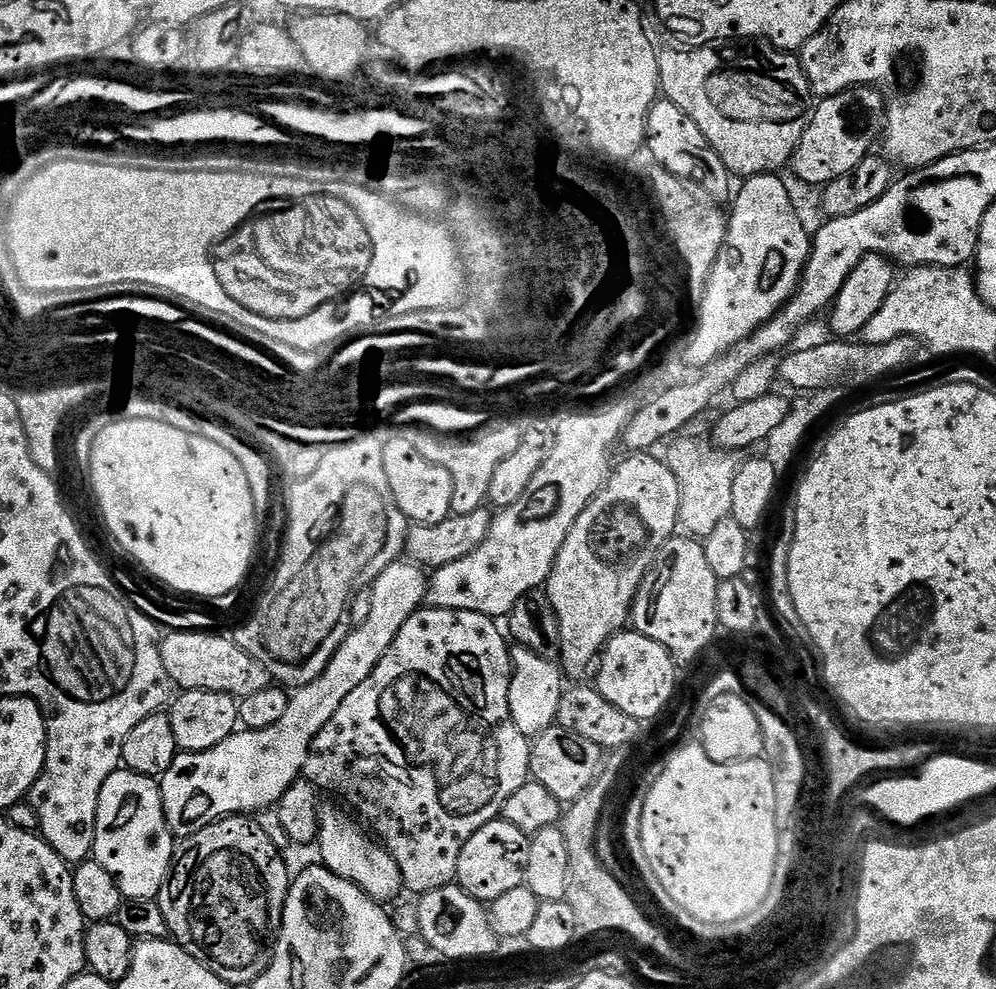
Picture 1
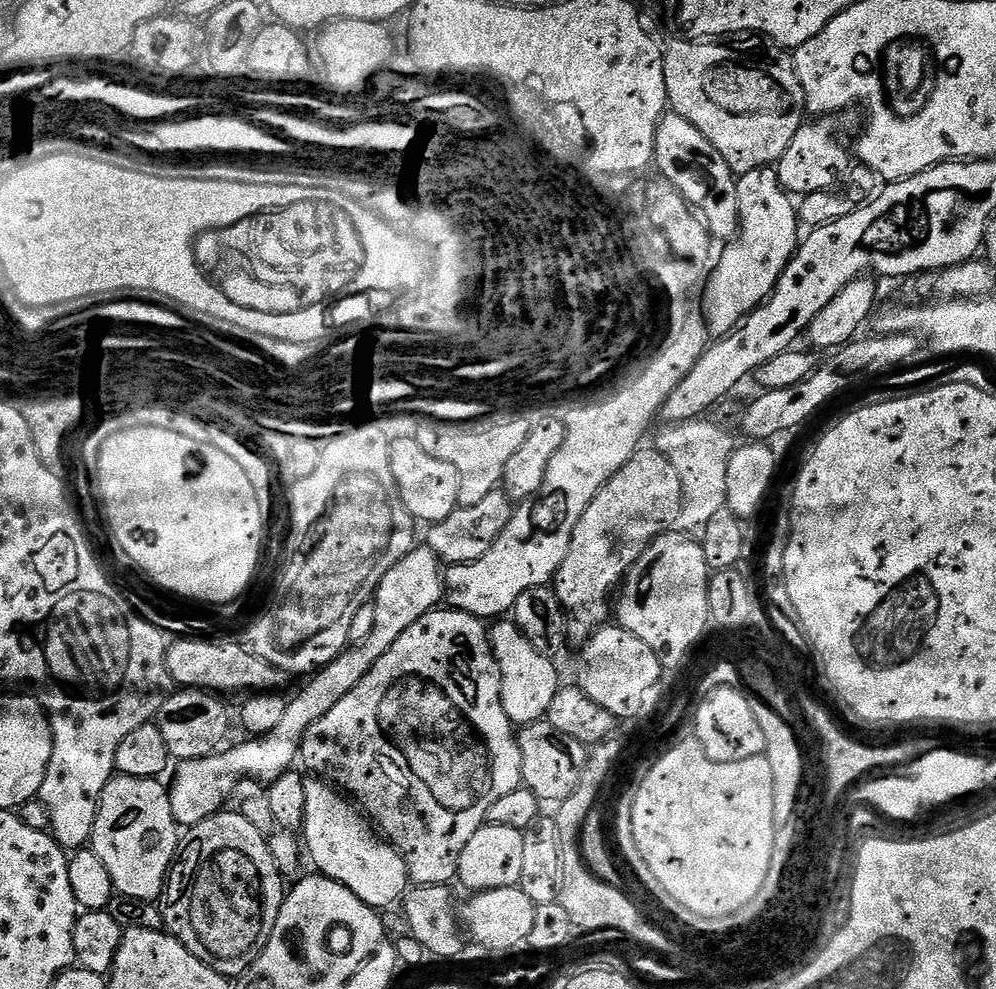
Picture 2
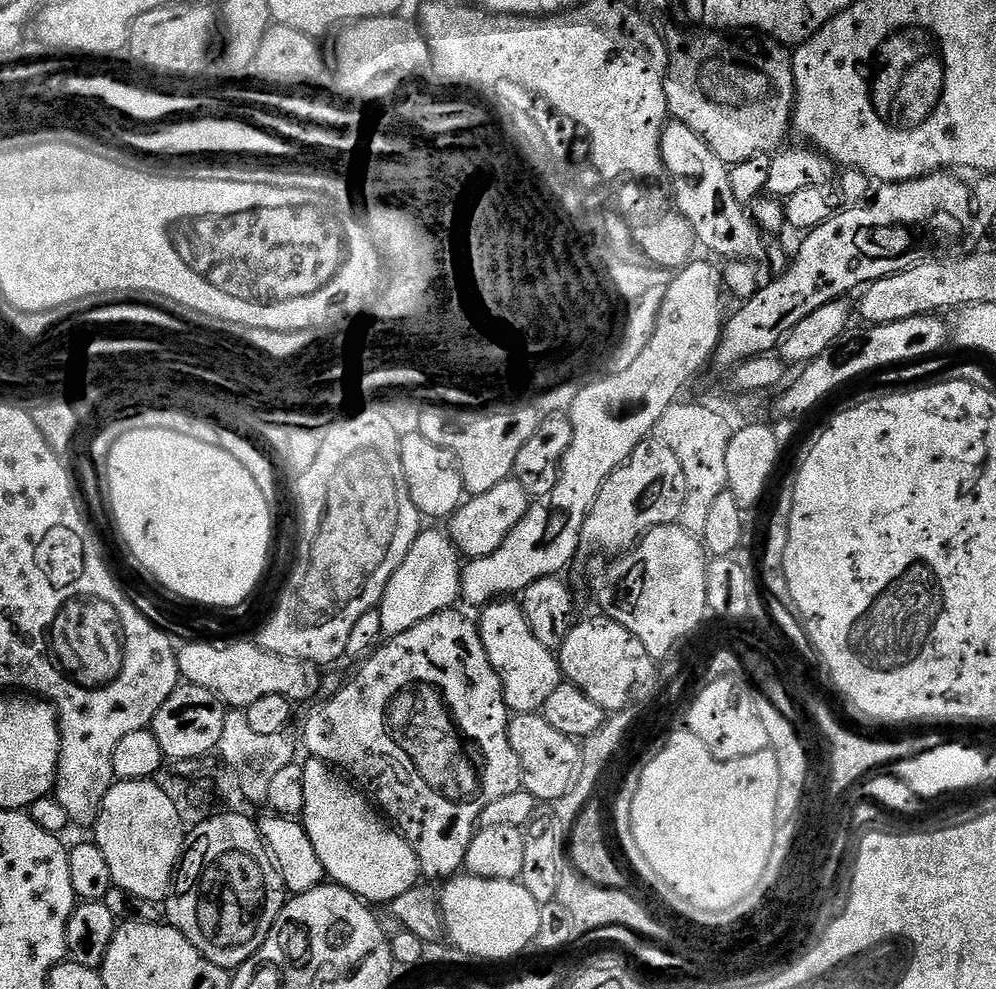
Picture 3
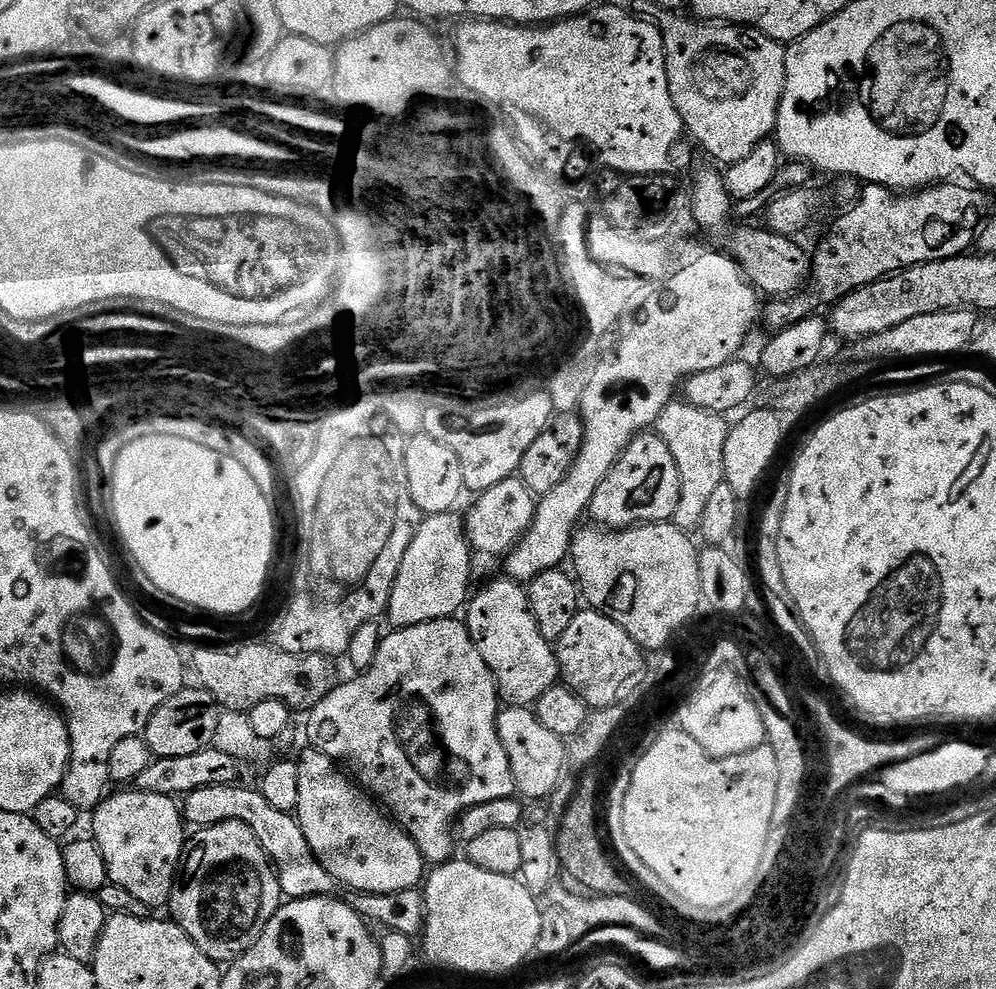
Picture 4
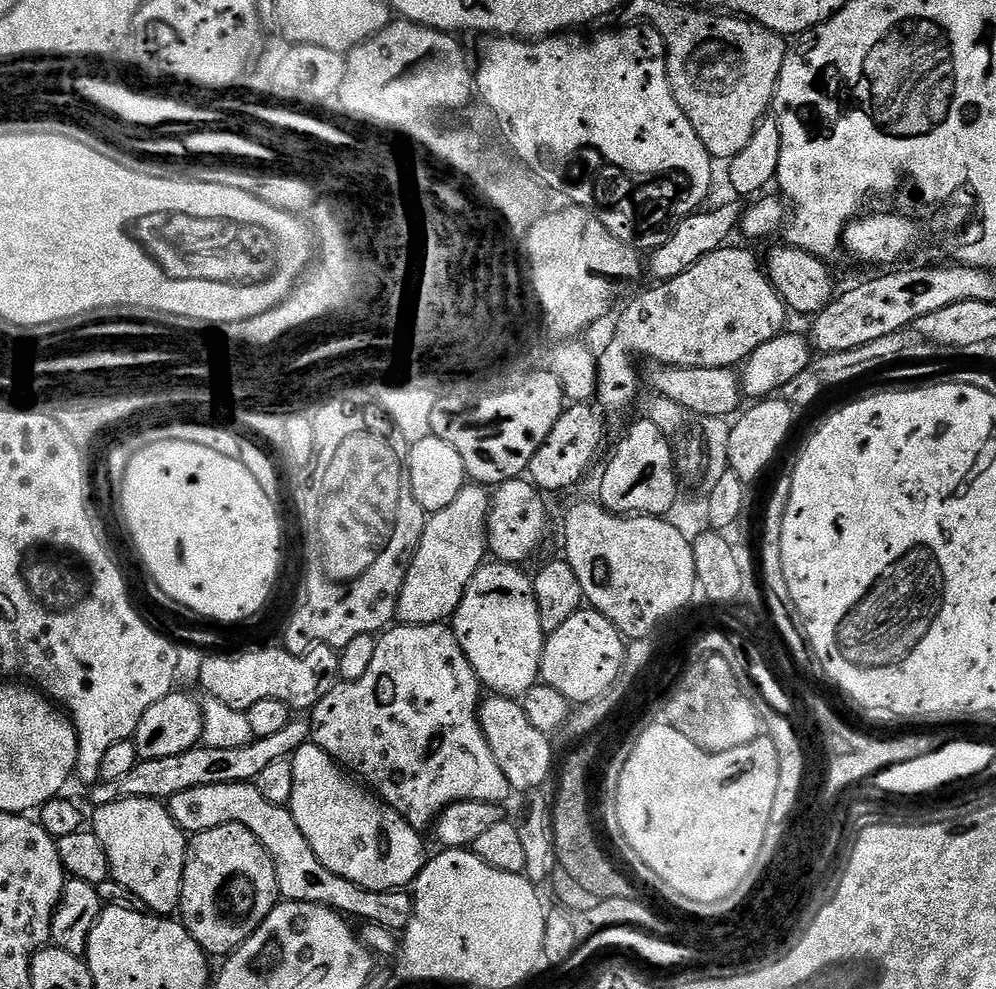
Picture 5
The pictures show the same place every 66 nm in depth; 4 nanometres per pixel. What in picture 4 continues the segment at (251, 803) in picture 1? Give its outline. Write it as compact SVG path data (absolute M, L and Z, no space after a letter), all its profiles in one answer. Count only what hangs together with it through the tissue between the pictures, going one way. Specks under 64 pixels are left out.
M453 510L421 519L420 529L410 542L410 550L406 550L402 566L398 566L398 578L394 578L386 613L386 620L392 623L393 629L446 620L455 617L456 611L467 605L474 553L468 542L465 517L458 513Z

